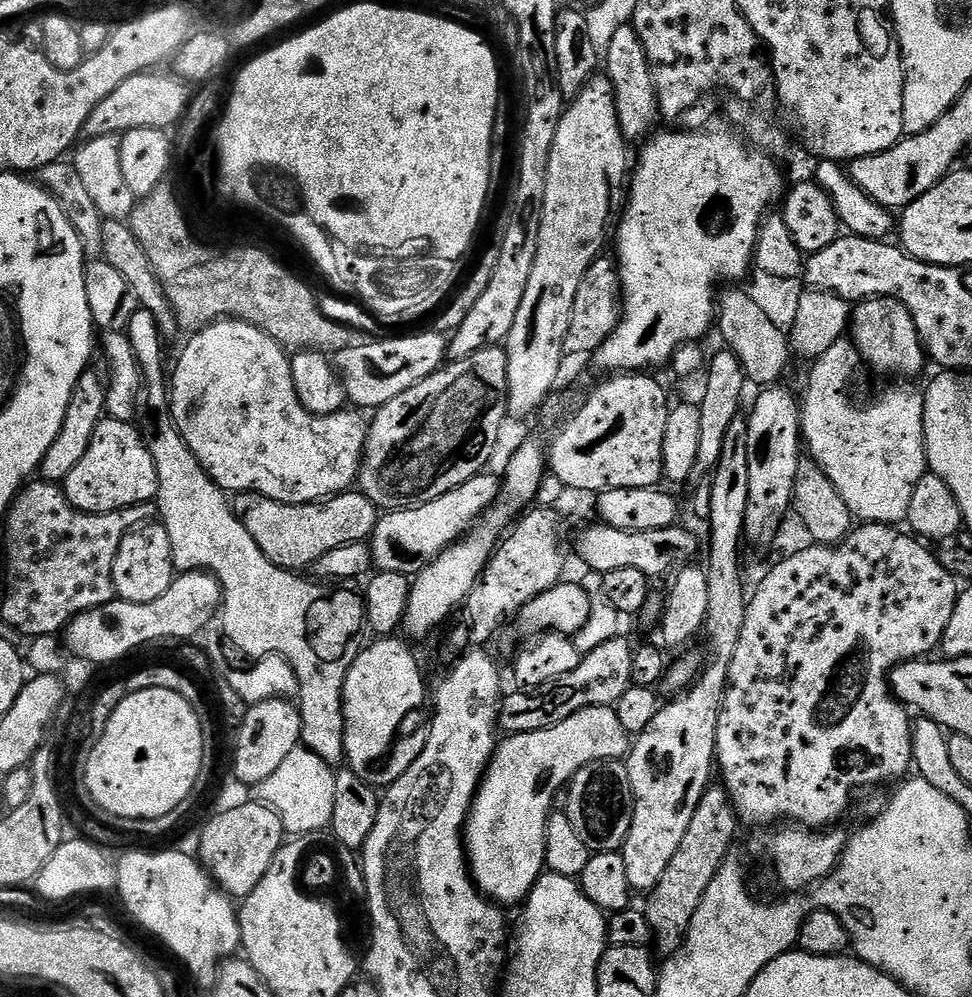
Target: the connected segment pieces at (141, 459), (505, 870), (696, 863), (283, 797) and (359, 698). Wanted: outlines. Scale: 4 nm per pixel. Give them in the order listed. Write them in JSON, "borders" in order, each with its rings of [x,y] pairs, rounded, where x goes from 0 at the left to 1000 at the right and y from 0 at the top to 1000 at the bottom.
{"borders":[[[[108,419],[97,431],[93,451],[88,451],[84,463],[72,471],[64,488],[70,503],[81,514],[93,514],[97,518],[159,503],[163,471],[158,459],[154,459],[145,430],[139,424]]],[[[611,708],[595,712],[595,716],[586,716],[582,724],[574,724],[574,728],[566,728],[562,732],[548,734],[532,734],[523,736],[511,745],[506,756],[506,763],[498,774],[498,781],[486,802],[486,811],[481,814],[481,824],[477,828],[477,850],[479,866],[484,878],[491,891],[503,903],[515,908],[534,908],[543,902],[544,895],[551,888],[561,874],[560,850],[562,849],[562,828],[564,819],[570,813],[568,801],[572,793],[587,786],[594,770],[610,766],[616,762],[641,763],[648,753],[646,734],[636,724],[633,709]]],[[[729,788],[718,804],[718,812],[714,812],[714,820],[710,820],[710,829],[706,831],[693,861],[689,861],[689,869],[685,869],[685,877],[677,881],[677,889],[666,896],[664,903],[667,904],[660,907],[671,943],[680,960],[691,959],[704,948],[704,939],[722,905],[722,897],[726,897],[726,889],[730,889],[735,877],[750,860],[749,853],[757,839],[757,826],[759,815],[753,809],[749,793],[743,788]]],[[[310,748],[291,762],[290,768],[286,768],[286,772],[282,772],[274,784],[266,786],[265,802],[288,817],[293,836],[308,841],[314,837],[329,837],[332,830],[334,834],[341,827],[345,791],[346,774],[343,767]]],[[[391,640],[383,644],[387,646],[381,647],[380,650],[379,647],[371,649],[370,655],[366,658],[366,663],[360,668],[360,672],[356,676],[356,684],[354,685],[354,757],[356,759],[356,766],[365,778],[372,780],[377,785],[384,788],[391,788],[391,785],[395,788],[404,786],[412,778],[413,772],[421,770],[432,759],[432,754],[436,751],[435,737],[412,738],[412,733],[415,732],[416,725],[420,722],[420,717],[436,702],[436,678],[432,675],[432,666],[428,663],[427,656],[414,643],[407,641],[412,640]]]]}

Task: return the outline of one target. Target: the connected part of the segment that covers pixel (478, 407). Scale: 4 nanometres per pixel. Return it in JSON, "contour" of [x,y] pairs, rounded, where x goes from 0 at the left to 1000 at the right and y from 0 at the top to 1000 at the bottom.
{"contour":[[[507,347],[484,355],[484,359],[475,359],[474,361],[466,361],[458,364],[456,367],[450,369],[447,375],[442,375],[434,383],[422,387],[422,391],[409,395],[409,399],[401,399],[401,403],[397,403],[391,409],[386,410],[384,417],[387,418],[382,418],[379,426],[379,438],[377,439],[377,447],[374,448],[374,461],[370,464],[370,476],[368,478],[369,492],[373,493],[377,499],[381,499],[381,504],[385,504],[388,511],[401,514],[408,514],[415,510],[429,510],[438,504],[447,504],[447,499],[455,499],[455,495],[459,495],[463,491],[475,487],[475,483],[486,481],[489,477],[495,476],[501,470],[498,468],[505,463],[506,456],[510,453],[510,444],[514,441],[514,432],[519,429],[519,421],[522,422],[524,420],[522,352],[517,348]]]}

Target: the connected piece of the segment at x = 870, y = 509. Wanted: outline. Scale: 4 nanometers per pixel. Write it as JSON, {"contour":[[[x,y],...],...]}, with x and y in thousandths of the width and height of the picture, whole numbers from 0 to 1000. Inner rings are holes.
{"contour":[[[865,339],[848,355],[837,361],[835,374],[831,377],[831,390],[825,393],[823,432],[830,456],[857,484],[866,503],[882,523],[895,526],[926,528],[934,521],[936,499],[940,490],[955,473],[955,456],[951,450],[951,393],[937,389],[937,384],[922,383],[919,389],[901,397],[890,409],[884,409],[872,394],[872,384],[881,377],[881,368],[886,368],[885,354],[876,340]]]}

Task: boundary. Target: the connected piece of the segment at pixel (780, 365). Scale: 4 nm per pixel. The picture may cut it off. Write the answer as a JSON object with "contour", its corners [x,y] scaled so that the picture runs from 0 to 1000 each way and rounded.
{"contour":[[[749,287],[739,297],[739,329],[741,337],[746,341],[748,352],[753,353],[762,365],[766,380],[782,389],[797,386],[810,367],[817,360],[816,350],[813,348],[812,338],[808,330],[800,329],[786,312],[780,308],[771,294],[761,287]]]}

